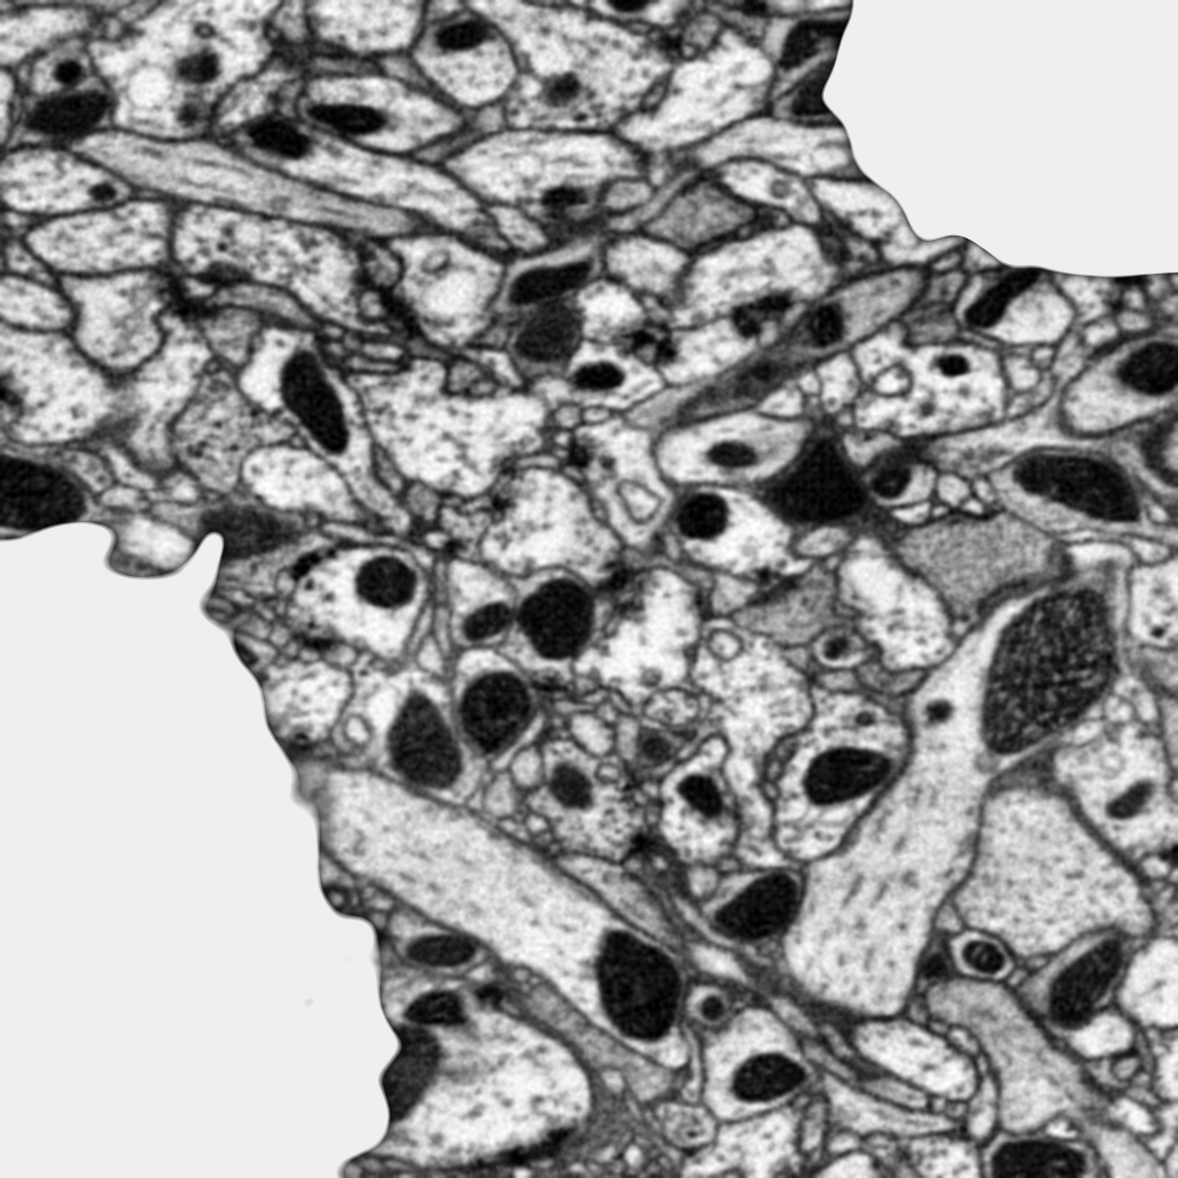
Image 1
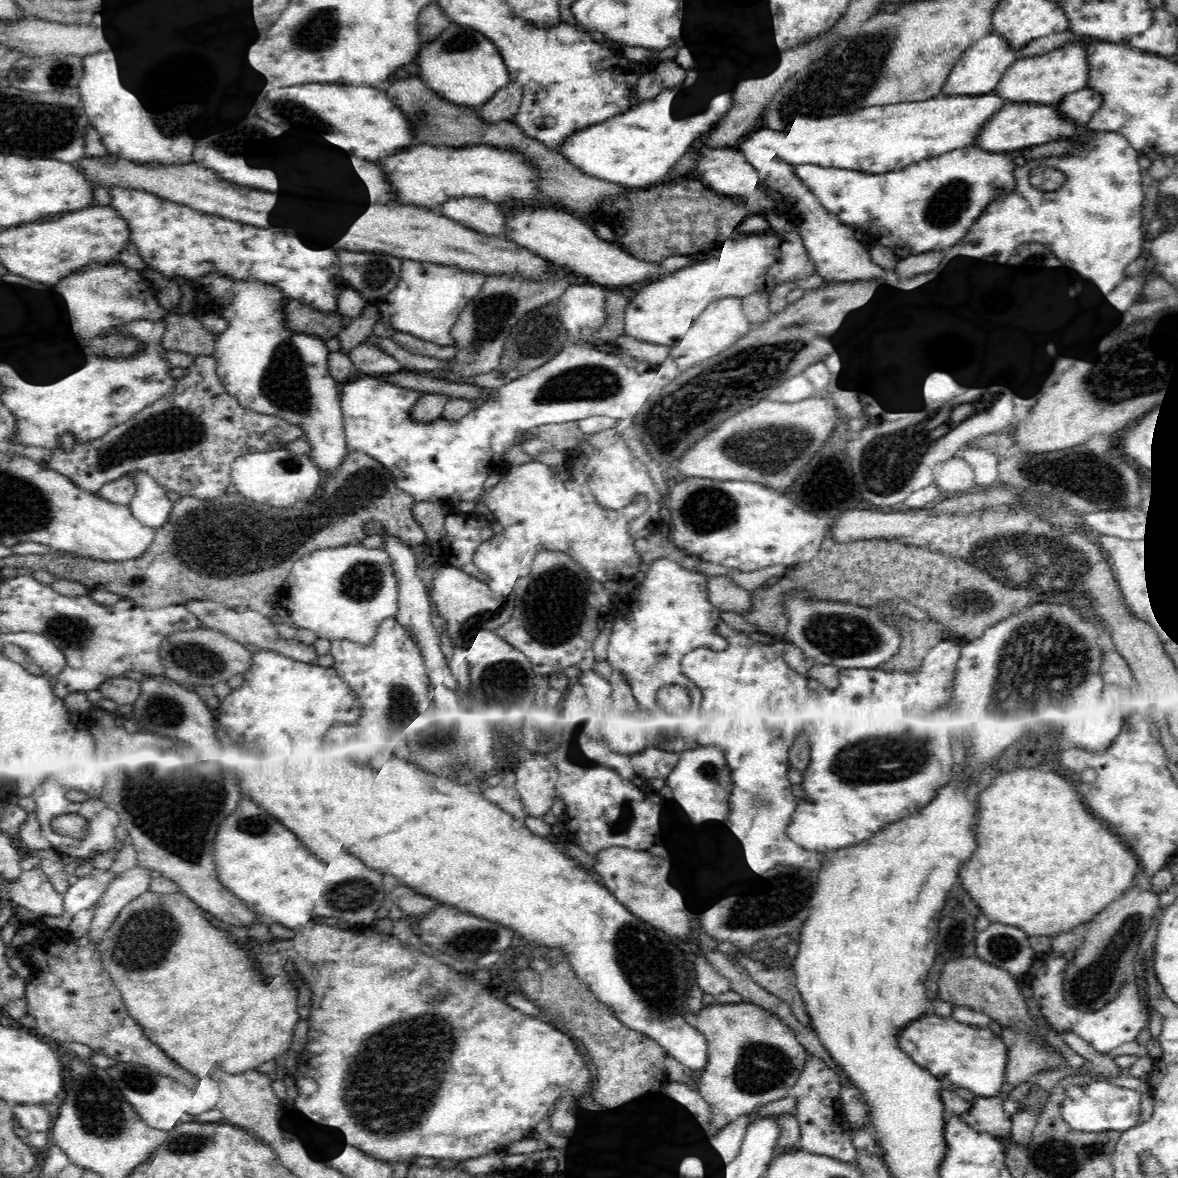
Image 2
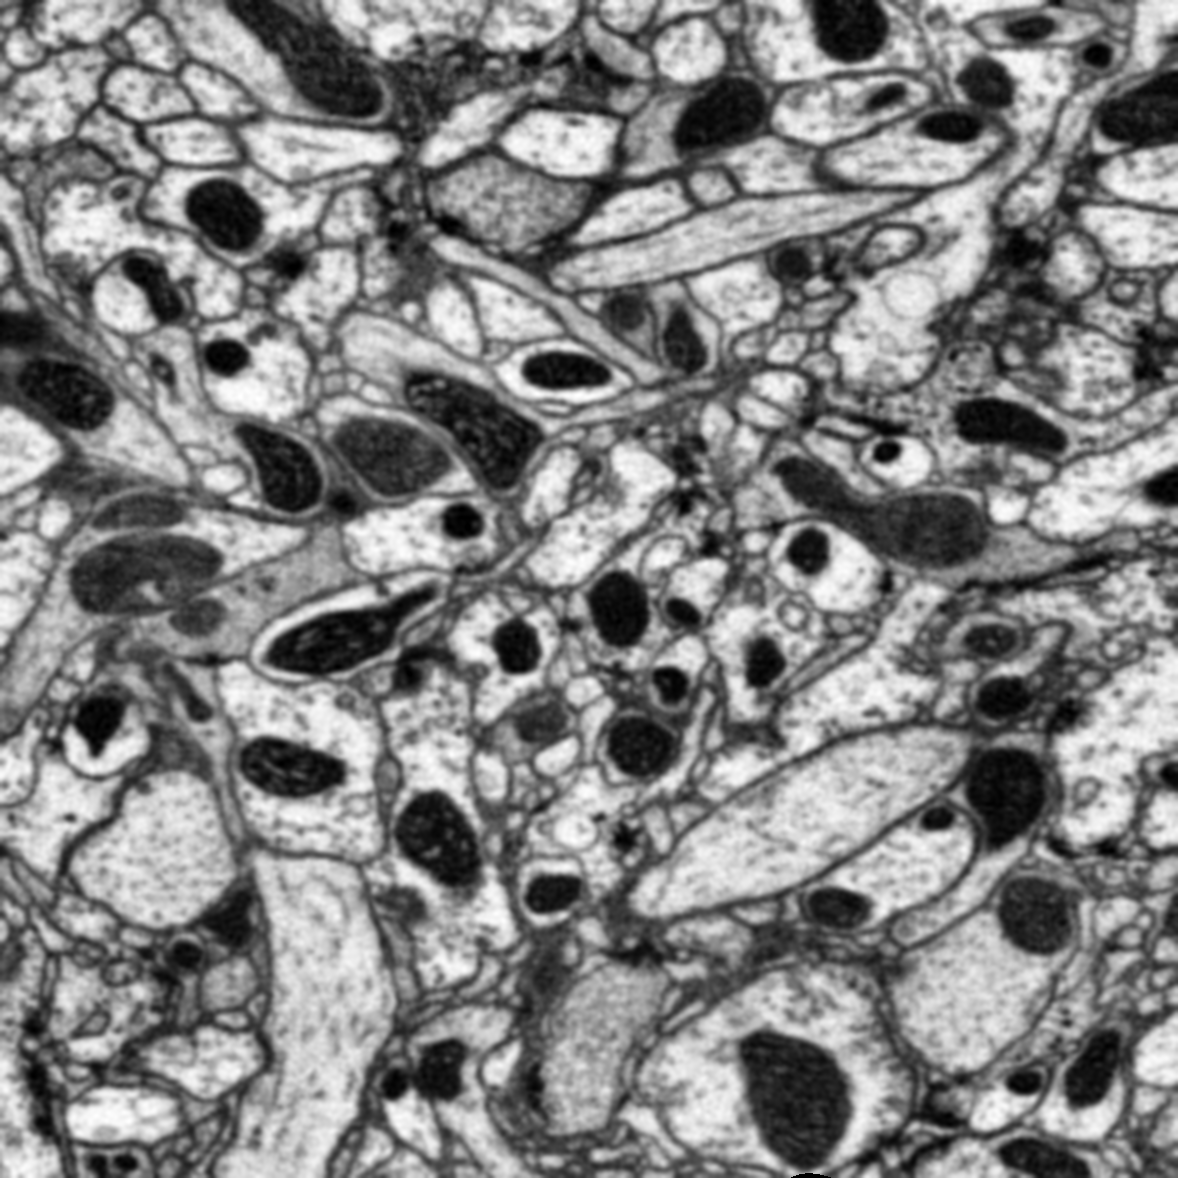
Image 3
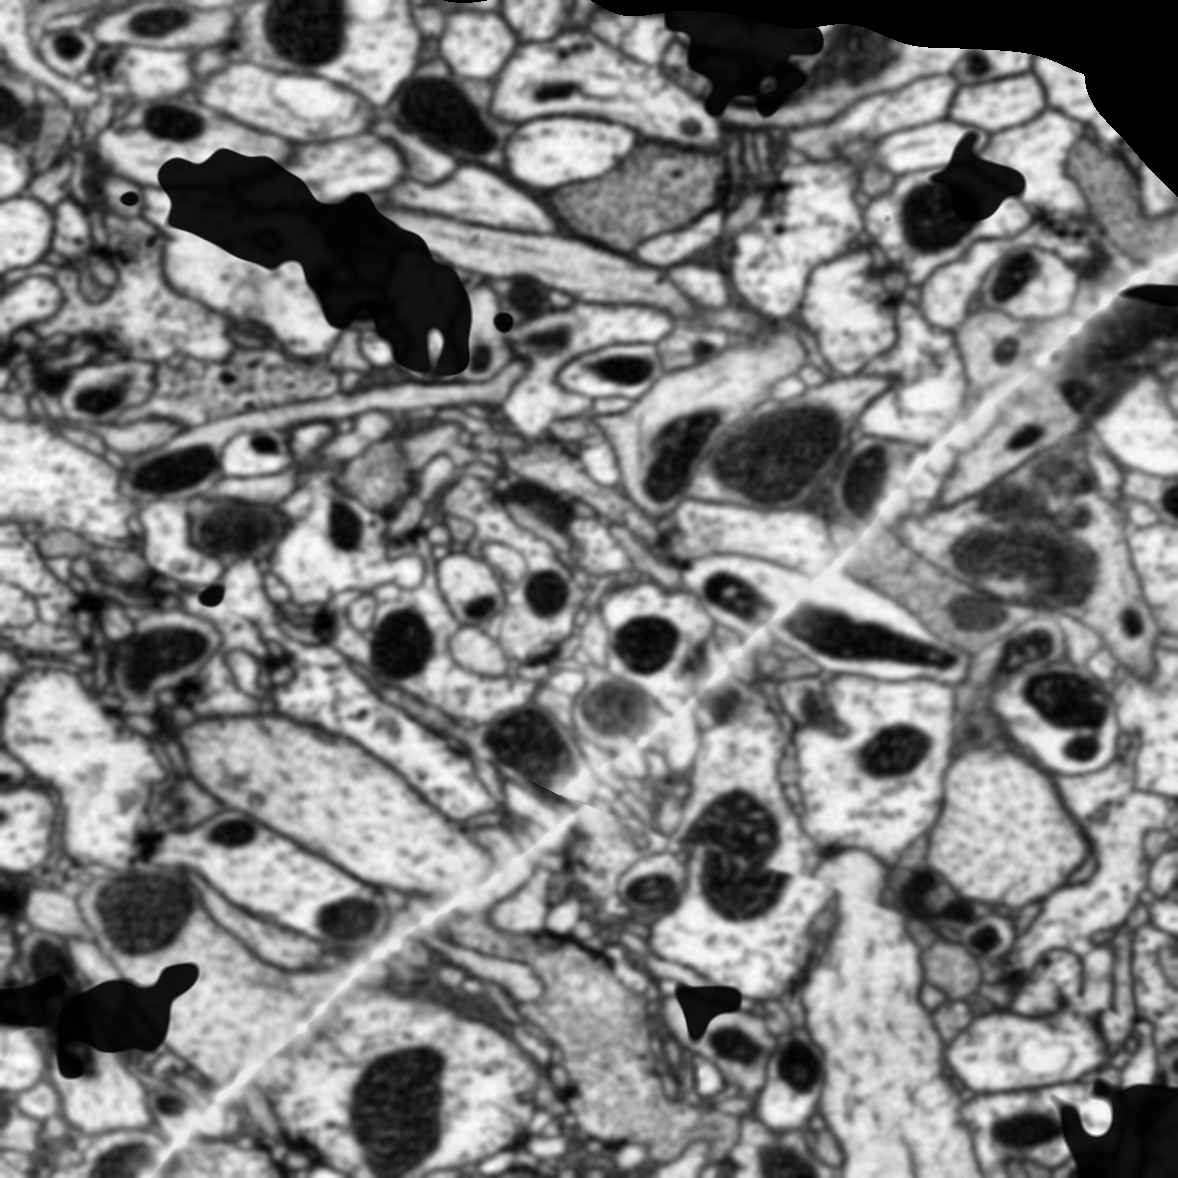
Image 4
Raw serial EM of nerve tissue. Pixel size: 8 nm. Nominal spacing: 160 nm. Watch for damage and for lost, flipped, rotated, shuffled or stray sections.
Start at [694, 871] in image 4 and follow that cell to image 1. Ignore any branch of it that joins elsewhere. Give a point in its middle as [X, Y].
[758, 698]

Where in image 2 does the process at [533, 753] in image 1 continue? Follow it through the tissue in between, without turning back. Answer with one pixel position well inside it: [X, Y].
[537, 776]

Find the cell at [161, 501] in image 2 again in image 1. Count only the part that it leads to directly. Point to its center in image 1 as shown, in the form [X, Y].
[64, 398]

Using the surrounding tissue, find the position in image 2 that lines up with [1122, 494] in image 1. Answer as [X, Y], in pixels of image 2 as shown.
[1120, 485]

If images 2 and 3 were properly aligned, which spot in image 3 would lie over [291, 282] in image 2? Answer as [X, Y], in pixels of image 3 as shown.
[872, 272]

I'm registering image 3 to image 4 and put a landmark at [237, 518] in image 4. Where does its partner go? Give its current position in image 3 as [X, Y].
[922, 519]

